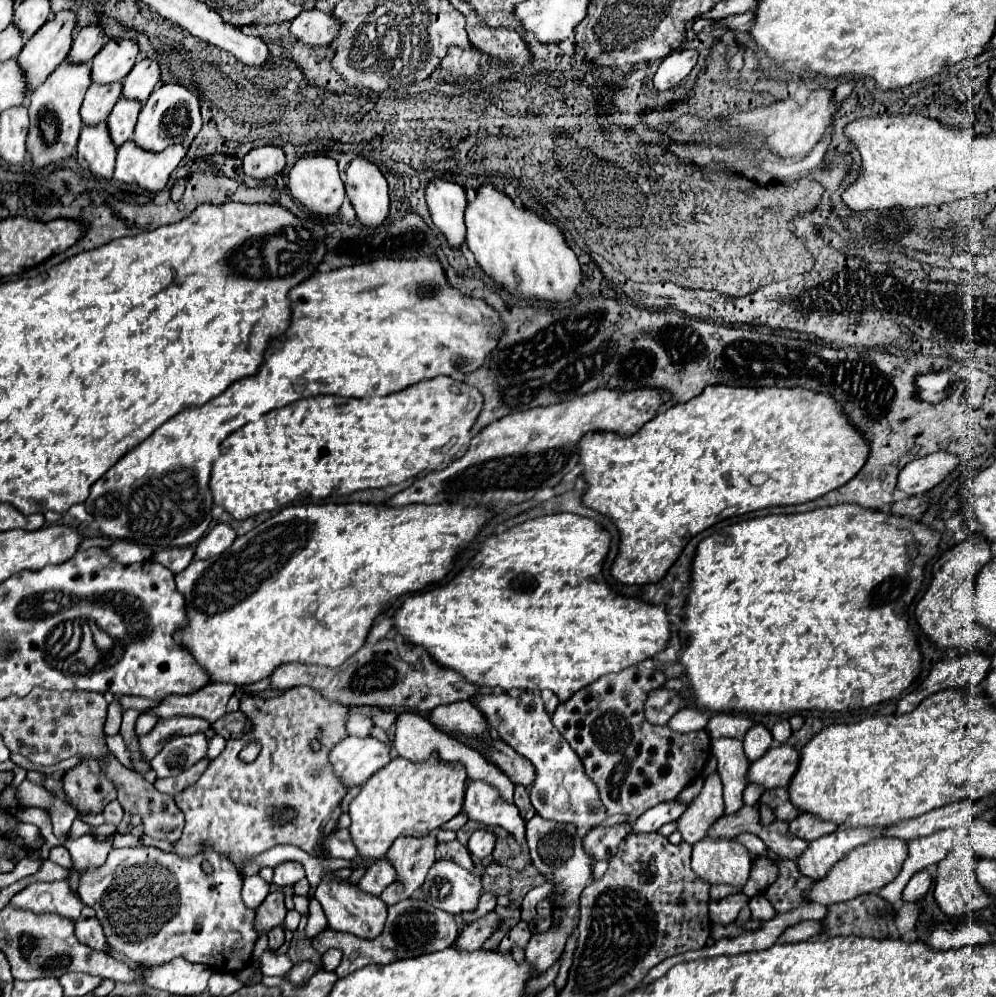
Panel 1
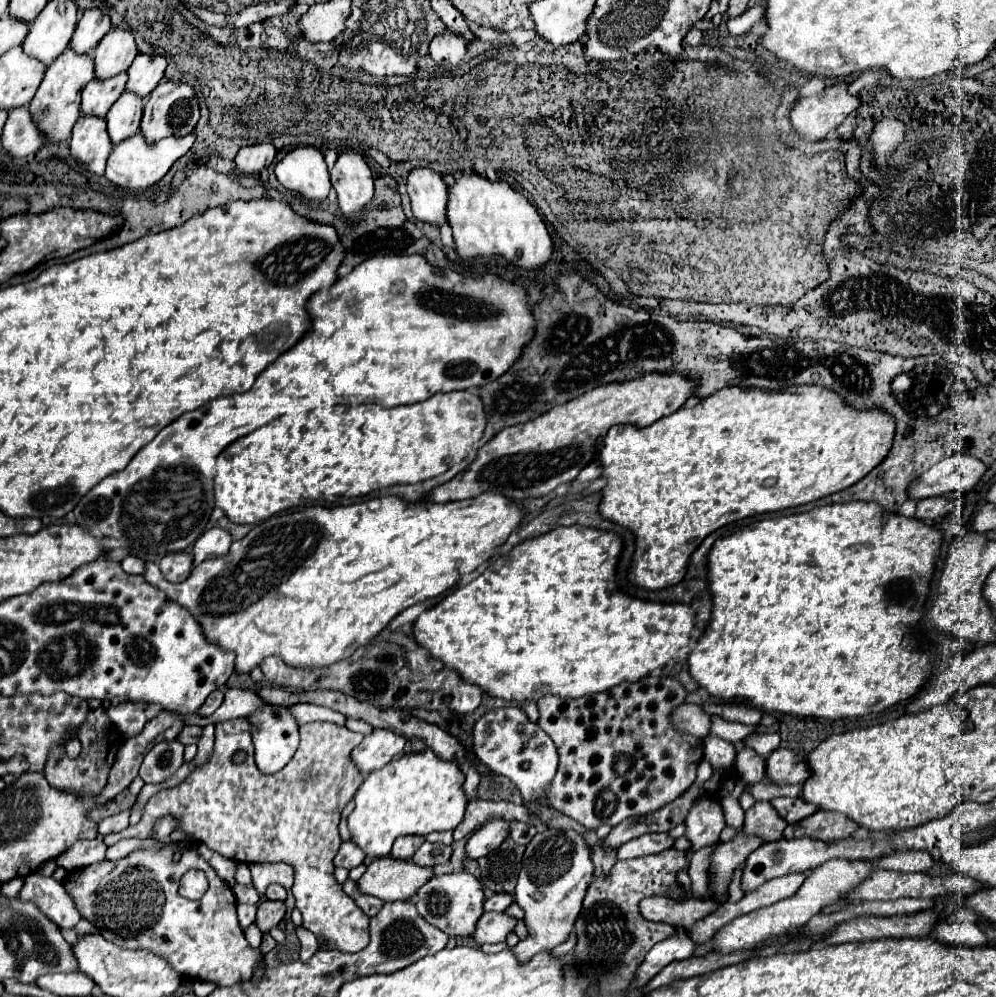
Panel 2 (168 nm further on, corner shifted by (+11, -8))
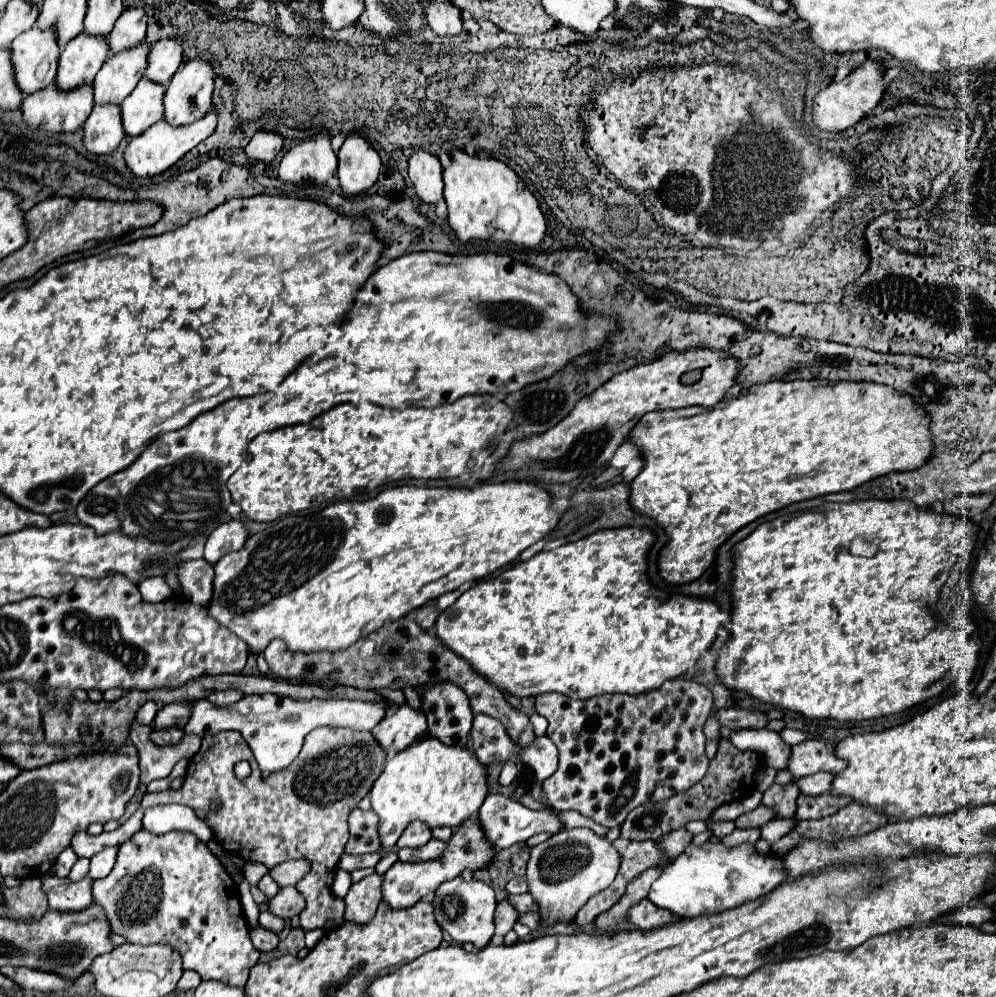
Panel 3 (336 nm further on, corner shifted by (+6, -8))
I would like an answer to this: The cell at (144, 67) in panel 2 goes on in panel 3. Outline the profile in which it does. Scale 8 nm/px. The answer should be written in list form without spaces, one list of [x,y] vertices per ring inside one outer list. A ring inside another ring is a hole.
[[[158,40],[148,54],[148,68],[144,72],[146,80],[156,84],[168,84],[178,66],[182,64],[182,46],[178,40]]]

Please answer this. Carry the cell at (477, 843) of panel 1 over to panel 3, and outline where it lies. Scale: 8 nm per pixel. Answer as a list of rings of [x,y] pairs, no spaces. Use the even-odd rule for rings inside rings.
[[[502,794],[486,796],[486,800],[484,800],[484,804],[480,806],[480,812],[478,812],[478,822],[482,826],[482,832],[484,832],[486,840],[492,844],[494,850],[502,850],[502,848],[510,848],[514,844],[526,842],[530,836],[534,836],[538,832],[556,834],[562,828],[562,822],[552,812],[530,810],[530,808],[522,806],[520,802],[516,802],[508,796],[502,796]]]

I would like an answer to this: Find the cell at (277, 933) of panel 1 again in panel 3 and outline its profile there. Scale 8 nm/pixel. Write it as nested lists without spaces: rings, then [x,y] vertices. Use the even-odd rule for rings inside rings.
[[[252,928],[252,932],[250,932],[250,938],[252,938],[252,944],[260,950],[260,952],[270,952],[270,950],[274,950],[276,946],[278,946],[278,936],[274,934],[274,932],[270,932],[270,930],[266,930],[266,928]]]

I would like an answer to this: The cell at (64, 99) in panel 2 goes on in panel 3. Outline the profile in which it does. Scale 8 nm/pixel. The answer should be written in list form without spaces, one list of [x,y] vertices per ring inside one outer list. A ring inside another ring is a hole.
[[[78,34],[70,40],[58,60],[58,76],[56,86],[62,92],[72,88],[80,88],[84,84],[92,84],[100,64],[110,56],[110,48],[106,38]]]

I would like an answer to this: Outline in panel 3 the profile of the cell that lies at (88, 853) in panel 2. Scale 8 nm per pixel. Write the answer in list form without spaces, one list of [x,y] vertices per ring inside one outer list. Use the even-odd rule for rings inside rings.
[[[66,848],[66,850],[58,856],[58,860],[56,860],[56,866],[54,866],[56,874],[58,874],[58,876],[68,876],[68,872],[70,872],[70,868],[74,866],[76,860],[78,860],[76,852],[74,852],[72,848]]]

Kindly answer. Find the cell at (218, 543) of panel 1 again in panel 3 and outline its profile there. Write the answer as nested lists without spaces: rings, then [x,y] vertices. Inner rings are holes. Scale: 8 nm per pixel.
[[[230,520],[220,524],[206,540],[204,546],[204,560],[208,564],[216,564],[224,554],[240,550],[248,540],[248,530],[240,520]]]

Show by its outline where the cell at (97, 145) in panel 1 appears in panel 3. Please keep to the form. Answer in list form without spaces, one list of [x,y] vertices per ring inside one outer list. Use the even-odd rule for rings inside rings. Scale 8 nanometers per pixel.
[[[114,104],[94,106],[82,126],[84,146],[96,156],[110,156],[122,142],[124,130],[120,122],[120,108]]]

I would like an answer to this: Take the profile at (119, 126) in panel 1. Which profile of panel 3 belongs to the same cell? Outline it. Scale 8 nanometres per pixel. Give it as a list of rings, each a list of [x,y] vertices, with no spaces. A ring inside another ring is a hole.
[[[142,78],[140,84],[128,94],[124,104],[120,104],[122,126],[124,126],[124,134],[128,138],[140,136],[148,126],[162,120],[164,90],[166,88],[162,84],[154,84],[146,78]]]

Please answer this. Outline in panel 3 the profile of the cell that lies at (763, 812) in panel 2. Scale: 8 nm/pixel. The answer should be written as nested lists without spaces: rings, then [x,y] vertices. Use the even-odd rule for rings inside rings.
[[[774,784],[768,788],[762,796],[762,804],[772,808],[776,812],[776,818],[780,820],[792,820],[796,812],[796,798],[798,798],[798,788],[794,784],[790,786],[778,786]]]

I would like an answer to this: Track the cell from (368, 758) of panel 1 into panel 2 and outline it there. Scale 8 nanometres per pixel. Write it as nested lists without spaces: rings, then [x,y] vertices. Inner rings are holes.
[[[373,728],[373,732],[363,738],[363,742],[353,750],[351,756],[361,768],[361,772],[369,774],[377,768],[383,768],[395,756],[401,756],[405,752],[405,744],[407,740],[403,740],[401,734],[383,728]]]

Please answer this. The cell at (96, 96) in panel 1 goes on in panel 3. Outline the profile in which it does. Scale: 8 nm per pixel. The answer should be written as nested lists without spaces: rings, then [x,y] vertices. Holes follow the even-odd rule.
[[[140,44],[128,52],[110,56],[92,84],[96,104],[122,104],[122,100],[136,88],[146,70],[148,46]]]

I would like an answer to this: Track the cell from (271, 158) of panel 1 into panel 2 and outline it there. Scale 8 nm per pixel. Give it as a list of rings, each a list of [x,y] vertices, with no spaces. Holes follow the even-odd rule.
[[[253,144],[253,146],[243,146],[237,156],[235,164],[239,172],[253,174],[263,170],[265,166],[271,166],[275,160],[275,146],[273,144]]]

